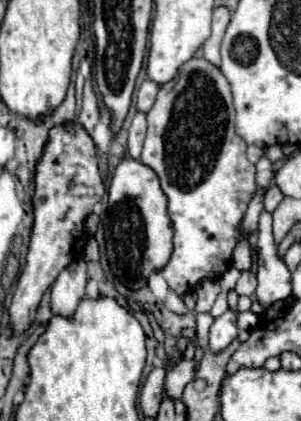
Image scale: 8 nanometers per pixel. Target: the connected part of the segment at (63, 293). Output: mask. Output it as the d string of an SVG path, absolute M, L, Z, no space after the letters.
M75 261L55 279L51 287L51 311L65 319L73 319L81 299L85 297L87 285L87 263Z

